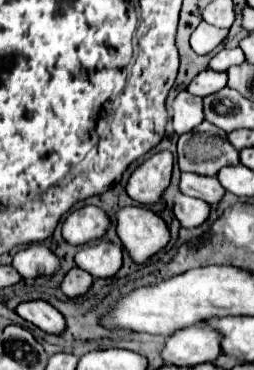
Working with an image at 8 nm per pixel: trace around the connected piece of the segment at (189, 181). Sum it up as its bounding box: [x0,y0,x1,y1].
[181,174,225,206]

